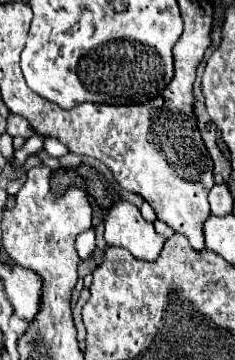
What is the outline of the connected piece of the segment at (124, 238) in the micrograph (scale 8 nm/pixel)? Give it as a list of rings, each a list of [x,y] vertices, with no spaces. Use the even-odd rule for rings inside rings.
[[[127,201],[109,207],[105,215],[105,241],[113,247],[127,249],[141,261],[155,261],[165,243],[153,225],[141,217],[141,211]]]

